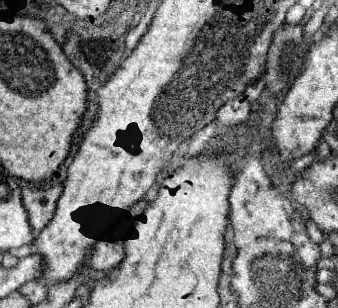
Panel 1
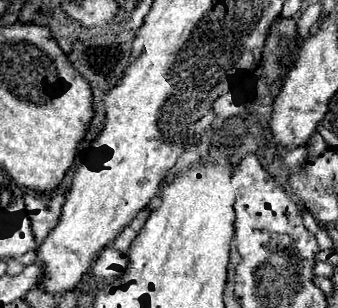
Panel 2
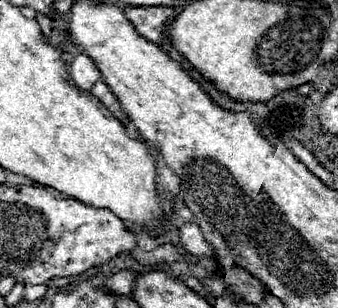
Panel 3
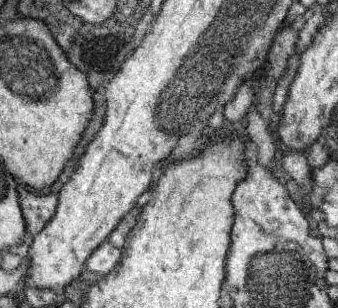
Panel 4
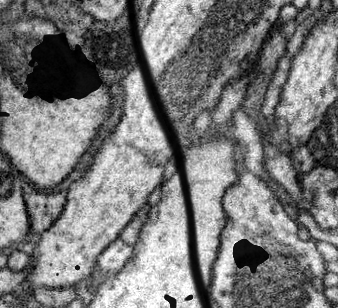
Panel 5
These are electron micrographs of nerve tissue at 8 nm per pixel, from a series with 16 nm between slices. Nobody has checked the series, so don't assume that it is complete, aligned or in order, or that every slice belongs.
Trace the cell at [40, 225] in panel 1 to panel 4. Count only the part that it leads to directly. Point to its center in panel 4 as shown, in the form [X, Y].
[38, 209]

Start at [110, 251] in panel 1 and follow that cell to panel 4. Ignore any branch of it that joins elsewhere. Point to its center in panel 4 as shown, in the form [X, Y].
[106, 258]

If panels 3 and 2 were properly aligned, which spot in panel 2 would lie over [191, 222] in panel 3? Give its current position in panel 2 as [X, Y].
[215, 107]

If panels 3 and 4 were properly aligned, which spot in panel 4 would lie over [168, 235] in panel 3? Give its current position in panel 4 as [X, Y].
[239, 133]

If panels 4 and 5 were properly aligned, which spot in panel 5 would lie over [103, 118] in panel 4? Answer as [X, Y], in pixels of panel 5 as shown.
[118, 113]

